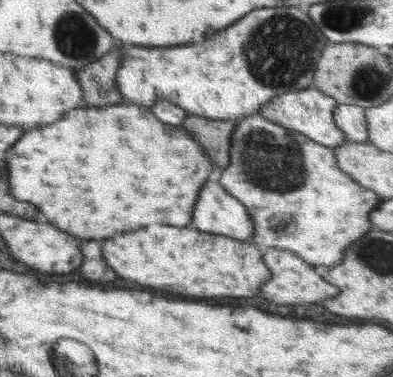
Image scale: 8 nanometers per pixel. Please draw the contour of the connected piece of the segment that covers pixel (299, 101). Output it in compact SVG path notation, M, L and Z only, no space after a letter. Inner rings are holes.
M308 87L292 93L284 93L270 99L258 111L258 113L288 129L304 134L306 137L325 146L338 146L347 141L344 132L334 124L334 109L339 103L316 87Z

